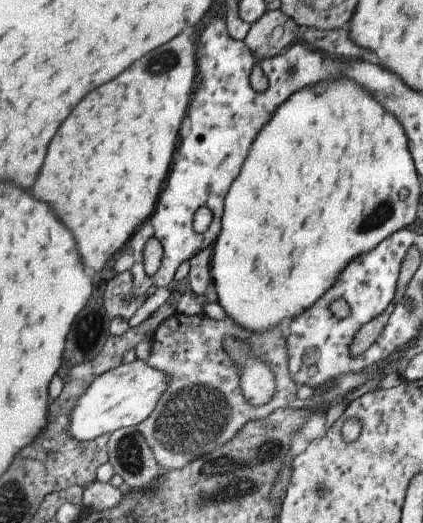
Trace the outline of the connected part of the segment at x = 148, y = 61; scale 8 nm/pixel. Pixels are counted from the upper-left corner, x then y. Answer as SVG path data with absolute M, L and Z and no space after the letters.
M179 34L171 42L145 54L111 82L89 92L57 130L31 194L37 200L49 202L61 222L73 232L85 266L97 272L103 270L108 261L113 262L113 254L125 246L155 210L171 168L177 134L193 96L195 78L195 44L191 36Z

